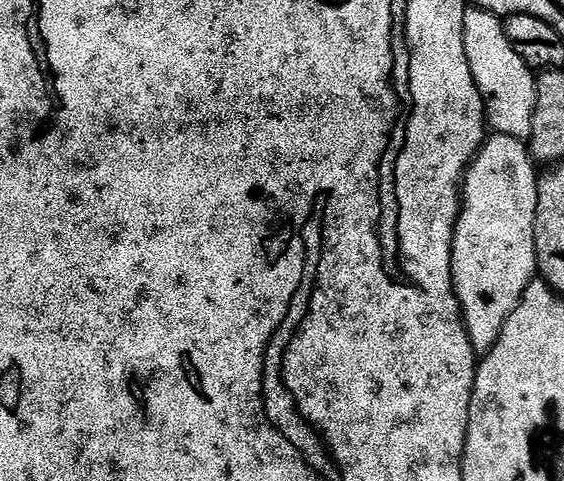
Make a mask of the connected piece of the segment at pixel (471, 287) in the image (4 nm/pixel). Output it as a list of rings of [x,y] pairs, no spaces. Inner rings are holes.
[[[488,134],[463,177],[459,219],[455,222],[451,245],[451,280],[476,356],[482,357],[493,349],[509,313],[513,313],[525,289],[536,278],[535,214],[538,196],[537,164],[531,158],[528,144],[522,139]]]

